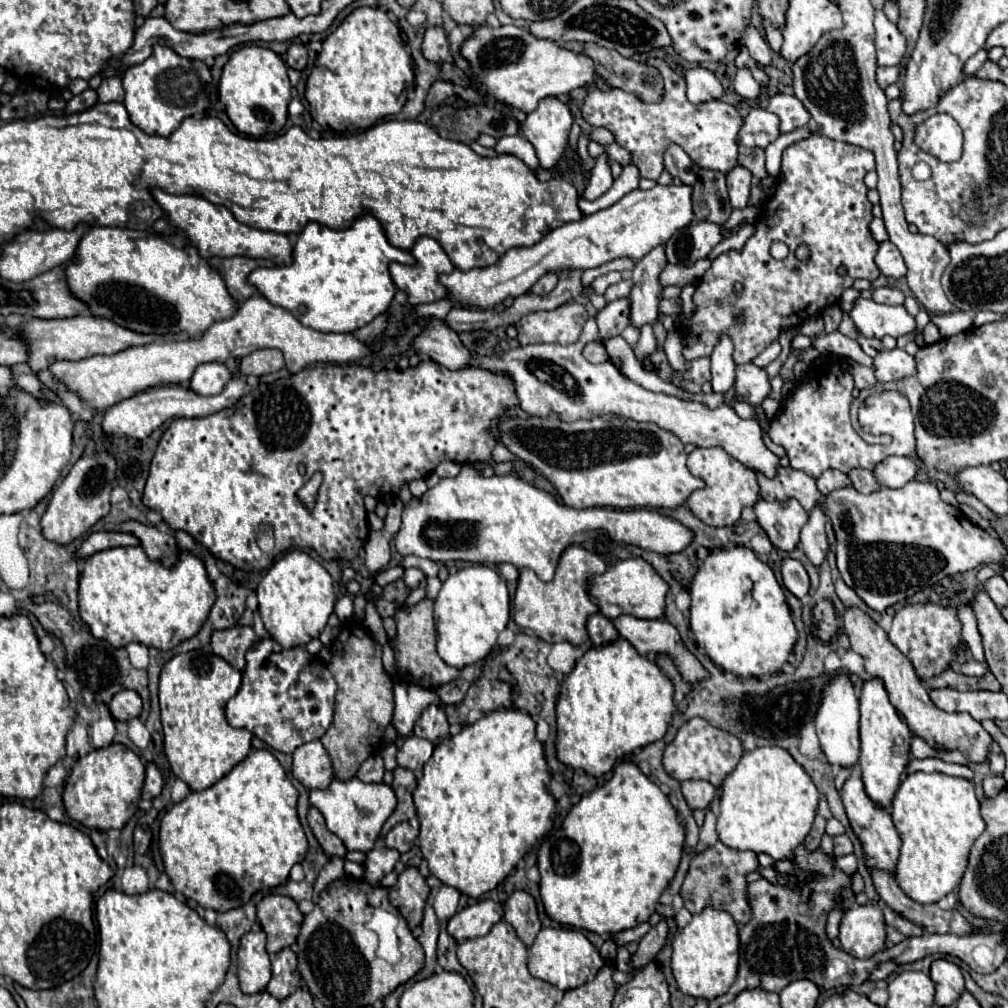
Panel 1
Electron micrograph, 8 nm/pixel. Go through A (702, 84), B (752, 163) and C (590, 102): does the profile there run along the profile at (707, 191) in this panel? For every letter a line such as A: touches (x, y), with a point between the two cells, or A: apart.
A: apart
B: apart
C: touches (690, 159)

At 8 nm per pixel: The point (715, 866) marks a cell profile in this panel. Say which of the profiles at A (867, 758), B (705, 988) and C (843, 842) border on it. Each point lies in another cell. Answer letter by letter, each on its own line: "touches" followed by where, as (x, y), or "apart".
A: apart
B: touches (719, 909)
C: apart

